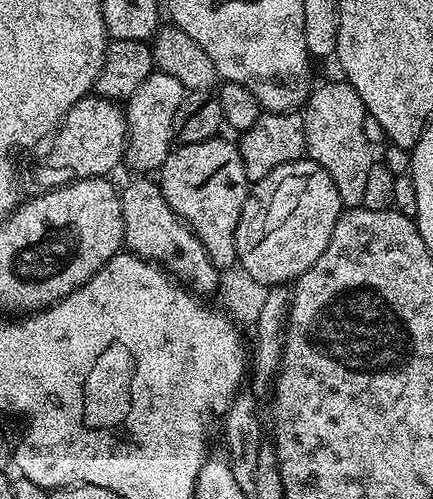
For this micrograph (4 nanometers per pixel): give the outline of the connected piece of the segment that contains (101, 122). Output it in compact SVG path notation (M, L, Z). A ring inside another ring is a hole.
M99 94L83 96L81 100L74 102L72 109L60 121L60 126L54 133L55 140L56 156L42 161L36 168L36 180L41 184L41 189L59 188L74 180L85 180L91 176L111 177L111 172L122 164L124 152L128 149L128 117L125 109L117 101L108 100Z

